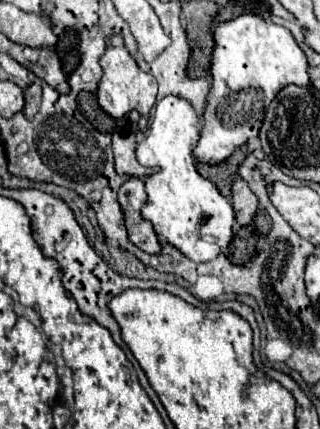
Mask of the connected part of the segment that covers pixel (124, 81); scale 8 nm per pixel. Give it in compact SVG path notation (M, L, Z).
M110 36L106 38L106 52L100 58L100 66L104 70L100 82L98 82L98 104L100 108L110 114L112 118L122 118L124 114L128 114L130 110L136 110L142 116L140 122L140 130L146 130L148 124L148 112L154 106L156 100L156 84L154 84L154 76L142 72L134 58L128 54L128 50L124 48L122 36Z

